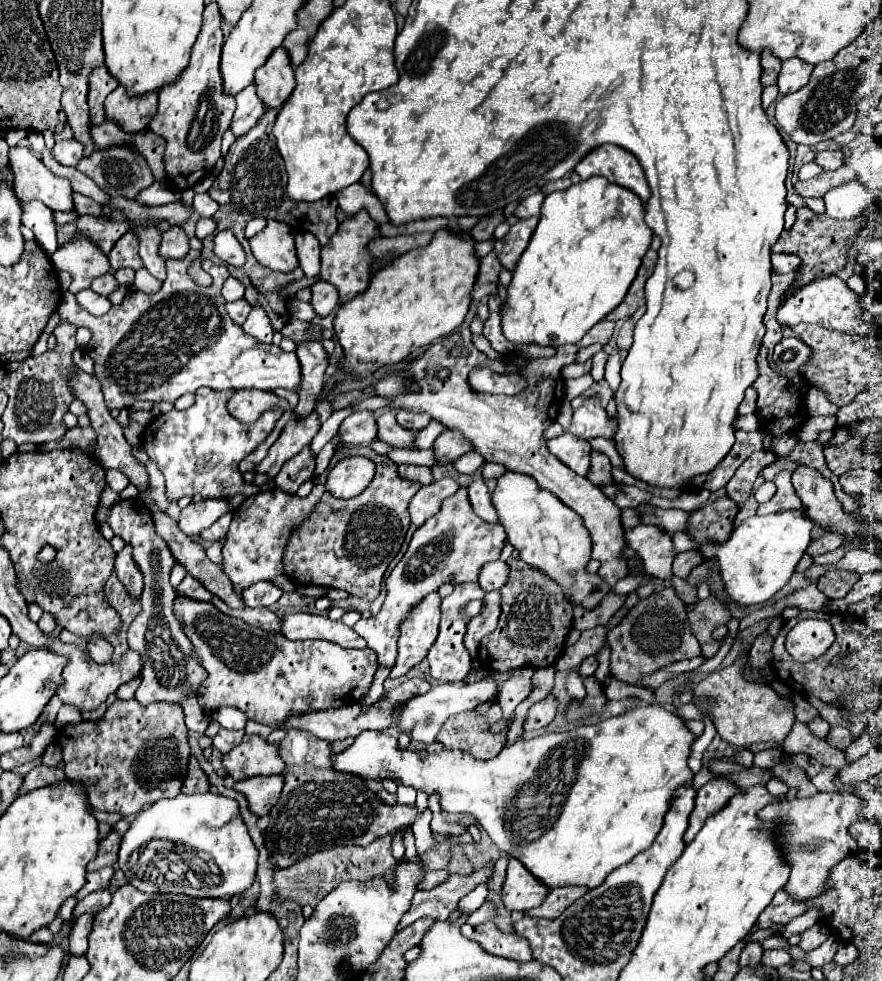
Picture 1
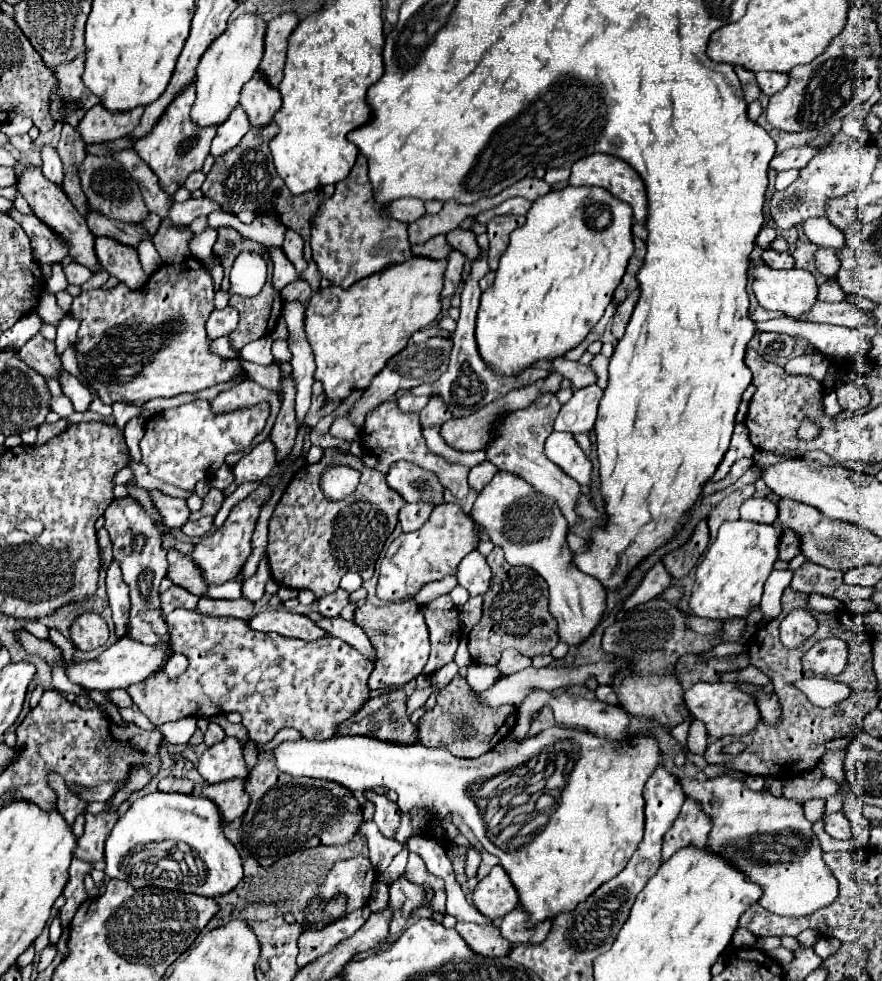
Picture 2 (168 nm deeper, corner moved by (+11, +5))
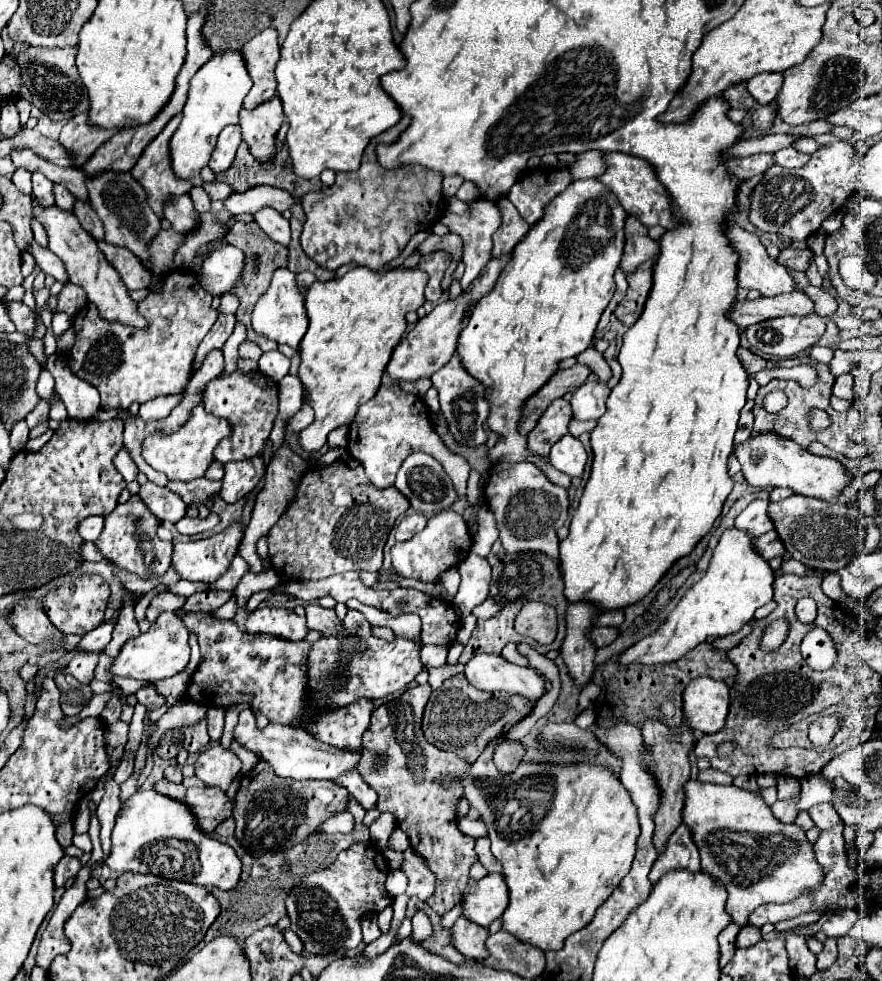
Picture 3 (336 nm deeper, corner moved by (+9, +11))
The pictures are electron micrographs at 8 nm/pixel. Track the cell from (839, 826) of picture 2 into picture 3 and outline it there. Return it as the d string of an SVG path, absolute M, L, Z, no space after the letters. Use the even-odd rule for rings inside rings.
M827 802L811 806L811 808L807 810L807 814L811 816L811 820L815 822L815 826L817 826L819 830L829 830L829 828L833 828L837 822L841 822L841 818L837 816L835 808L833 808L831 804L827 804Z

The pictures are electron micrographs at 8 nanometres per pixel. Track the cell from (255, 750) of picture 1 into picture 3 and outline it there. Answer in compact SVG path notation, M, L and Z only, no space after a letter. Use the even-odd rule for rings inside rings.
M221 744L205 748L195 762L195 776L207 786L217 786L223 792L227 792L239 770L241 760L231 750L223 750Z

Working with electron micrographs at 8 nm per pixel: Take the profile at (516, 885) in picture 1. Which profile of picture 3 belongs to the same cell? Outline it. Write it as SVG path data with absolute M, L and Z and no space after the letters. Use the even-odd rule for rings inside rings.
M489 874L475 882L463 898L463 918L479 926L489 926L493 920L501 918L507 908L507 886L501 874Z

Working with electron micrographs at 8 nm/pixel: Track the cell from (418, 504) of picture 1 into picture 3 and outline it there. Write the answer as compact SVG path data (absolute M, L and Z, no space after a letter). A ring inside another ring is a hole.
M419 512L407 514L407 516L401 520L399 528L397 528L395 540L397 540L397 542L405 542L405 540L413 538L417 532L421 532L421 530L425 528L425 524L427 524L427 518L425 518L423 514L419 514Z

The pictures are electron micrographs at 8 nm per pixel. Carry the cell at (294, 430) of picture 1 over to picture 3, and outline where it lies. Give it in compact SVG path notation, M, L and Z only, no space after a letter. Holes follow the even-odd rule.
M251 458L251 462L249 460L227 462L219 498L225 500L227 504L237 502L239 498L247 496L257 486L263 474L265 474L263 458Z

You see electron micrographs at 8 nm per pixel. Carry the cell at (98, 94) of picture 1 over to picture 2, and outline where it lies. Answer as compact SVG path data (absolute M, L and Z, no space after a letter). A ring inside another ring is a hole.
M77 56L69 64L61 64L55 76L59 78L57 94L51 100L51 114L57 122L69 122L77 126L85 112L99 104L99 98L83 84L81 76L85 70L85 56Z

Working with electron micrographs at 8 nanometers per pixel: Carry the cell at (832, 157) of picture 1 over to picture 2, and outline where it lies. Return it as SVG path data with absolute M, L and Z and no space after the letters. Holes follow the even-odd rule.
M803 146L803 148L791 148L783 154L777 154L773 160L771 160L771 168L775 170L789 170L789 168L805 168L807 162L811 162L815 156L817 156L819 148L813 148L813 146Z

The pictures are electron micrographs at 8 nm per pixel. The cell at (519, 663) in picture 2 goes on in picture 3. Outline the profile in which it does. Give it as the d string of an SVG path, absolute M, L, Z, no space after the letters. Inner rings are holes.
M507 644L503 650L501 650L501 656L513 664L521 664L521 666L527 666L527 660L515 650L515 644Z

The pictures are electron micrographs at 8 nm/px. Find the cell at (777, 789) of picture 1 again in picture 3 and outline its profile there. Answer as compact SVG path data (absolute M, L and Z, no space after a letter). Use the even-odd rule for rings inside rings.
M791 798L791 800L777 800L773 806L771 806L771 812L773 816L779 820L779 822L793 822L797 818L797 810L795 810L795 804L797 804L797 798Z

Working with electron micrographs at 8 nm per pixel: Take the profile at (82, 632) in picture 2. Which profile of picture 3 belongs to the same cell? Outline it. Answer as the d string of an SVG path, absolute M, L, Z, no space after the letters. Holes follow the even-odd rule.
M85 574L85 576L79 576L71 584L49 590L47 596L43 598L43 610L49 614L53 626L59 628L63 634L83 636L103 624L103 614L105 614L109 596L111 596L109 584L99 574Z

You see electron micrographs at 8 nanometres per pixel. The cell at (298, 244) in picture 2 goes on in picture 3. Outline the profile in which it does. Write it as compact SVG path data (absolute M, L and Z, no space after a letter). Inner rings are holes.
M261 208L257 214L257 224L263 228L263 232L273 238L279 244L289 244L291 240L291 230L289 230L289 220L283 218L281 212L273 210L273 208Z

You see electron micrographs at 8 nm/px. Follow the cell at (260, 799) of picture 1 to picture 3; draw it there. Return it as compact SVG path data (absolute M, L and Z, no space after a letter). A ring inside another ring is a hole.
M211 786L187 788L183 802L197 818L197 826L203 830L203 834L211 834L219 822L231 816L233 810L233 802L225 796L225 792Z

